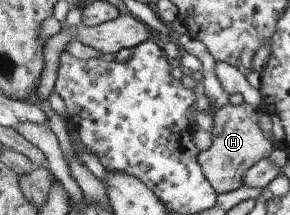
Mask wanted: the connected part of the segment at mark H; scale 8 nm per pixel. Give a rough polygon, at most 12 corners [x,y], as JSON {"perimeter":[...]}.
{"perimeter":[[259,108],[211,112],[212,142],[197,163],[221,194],[273,151]]}

